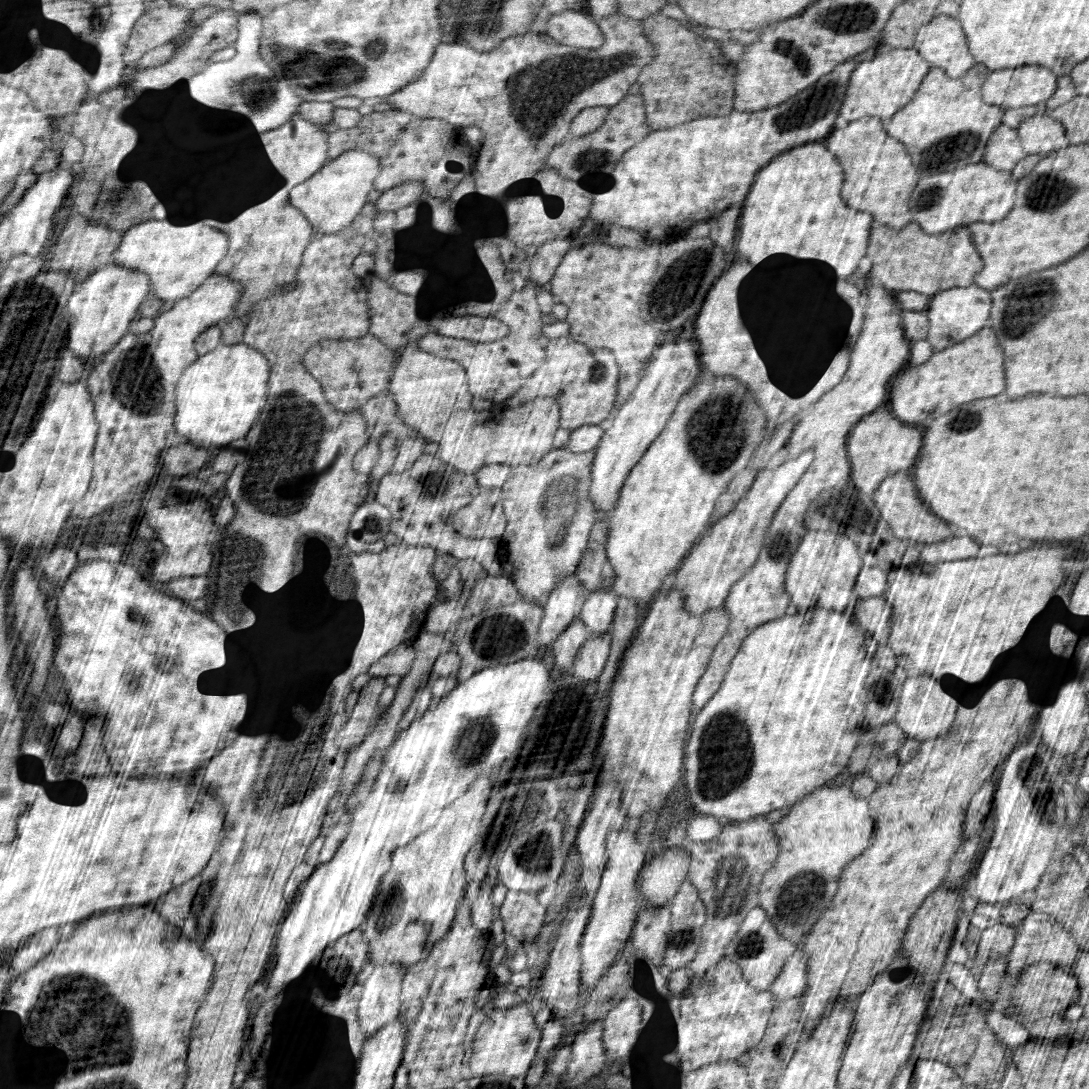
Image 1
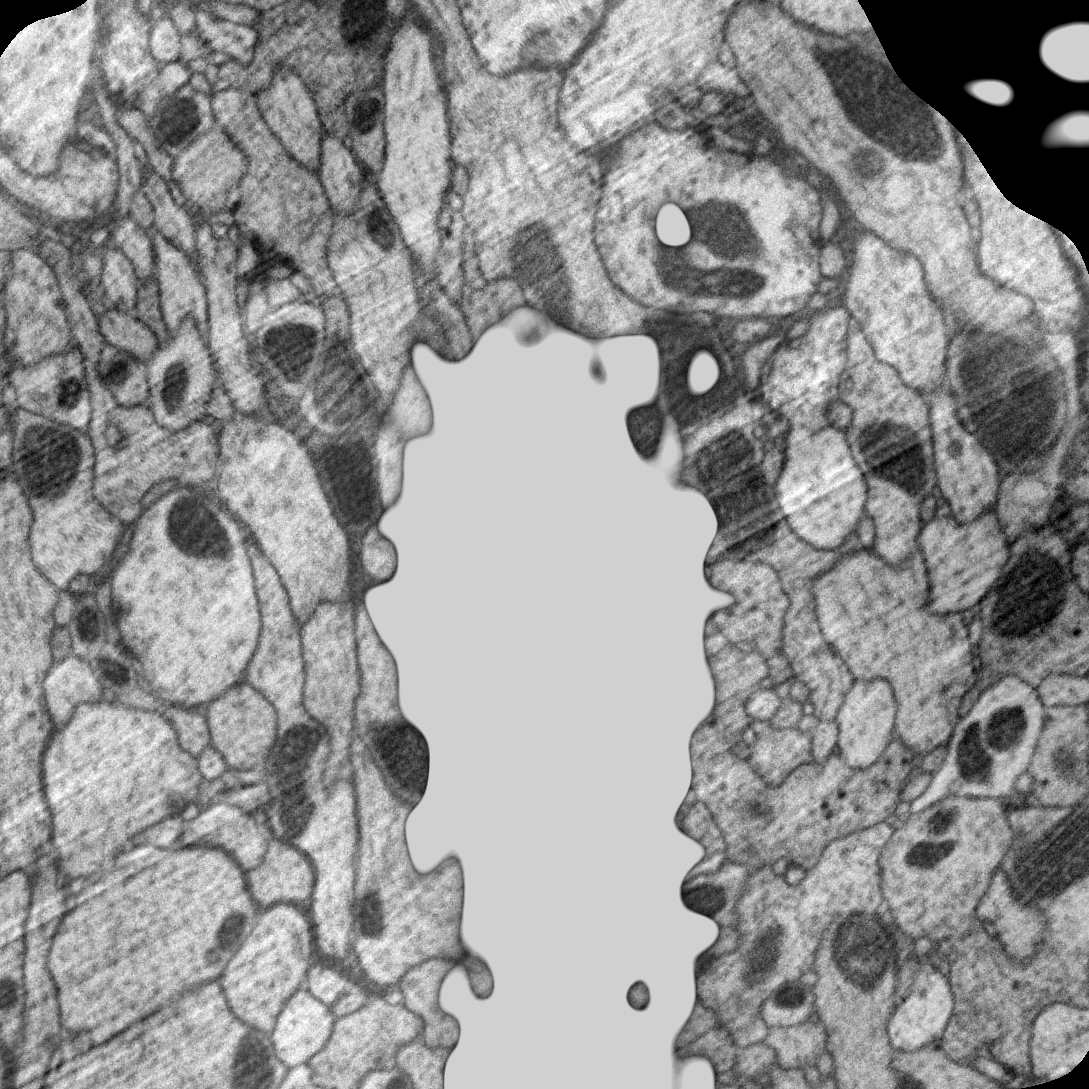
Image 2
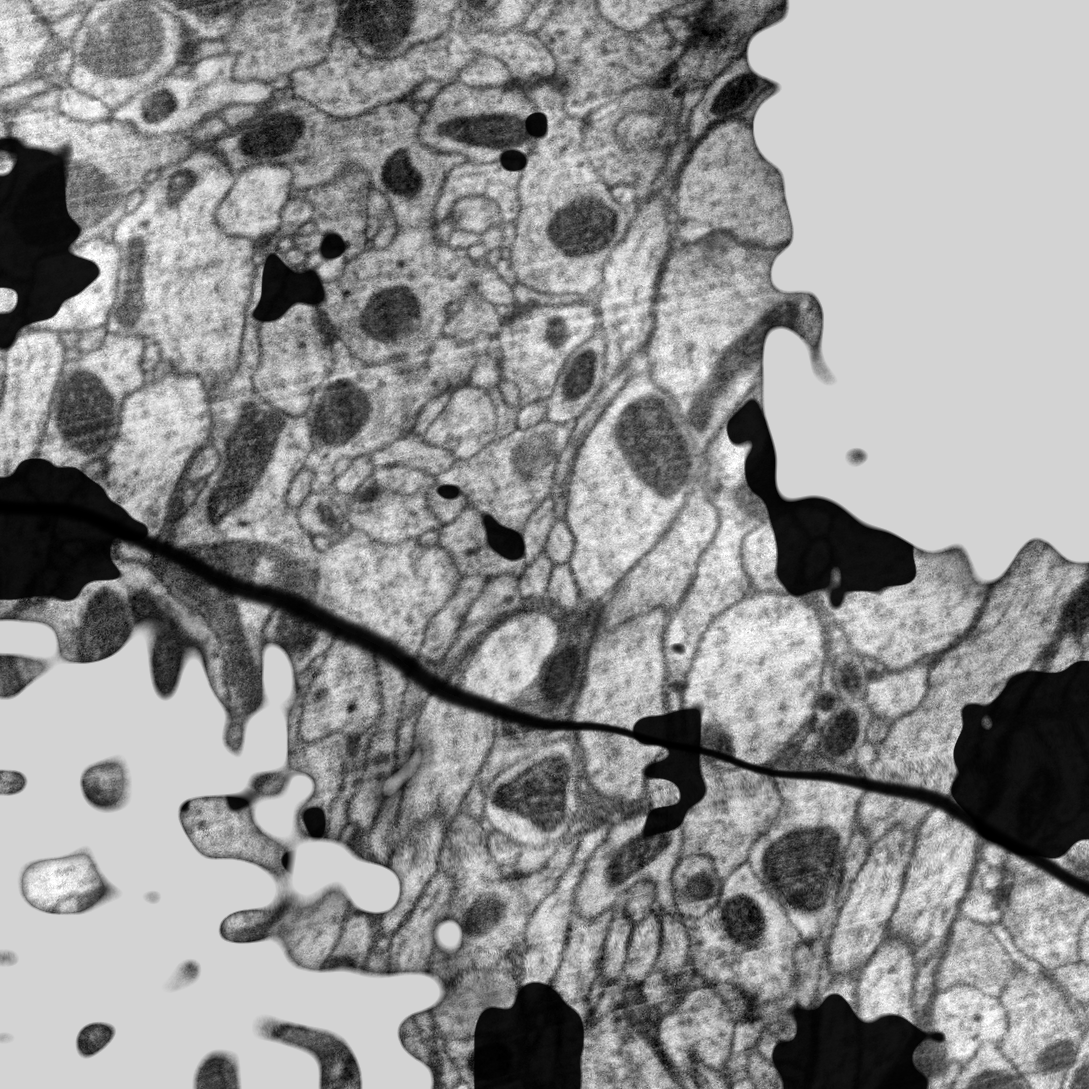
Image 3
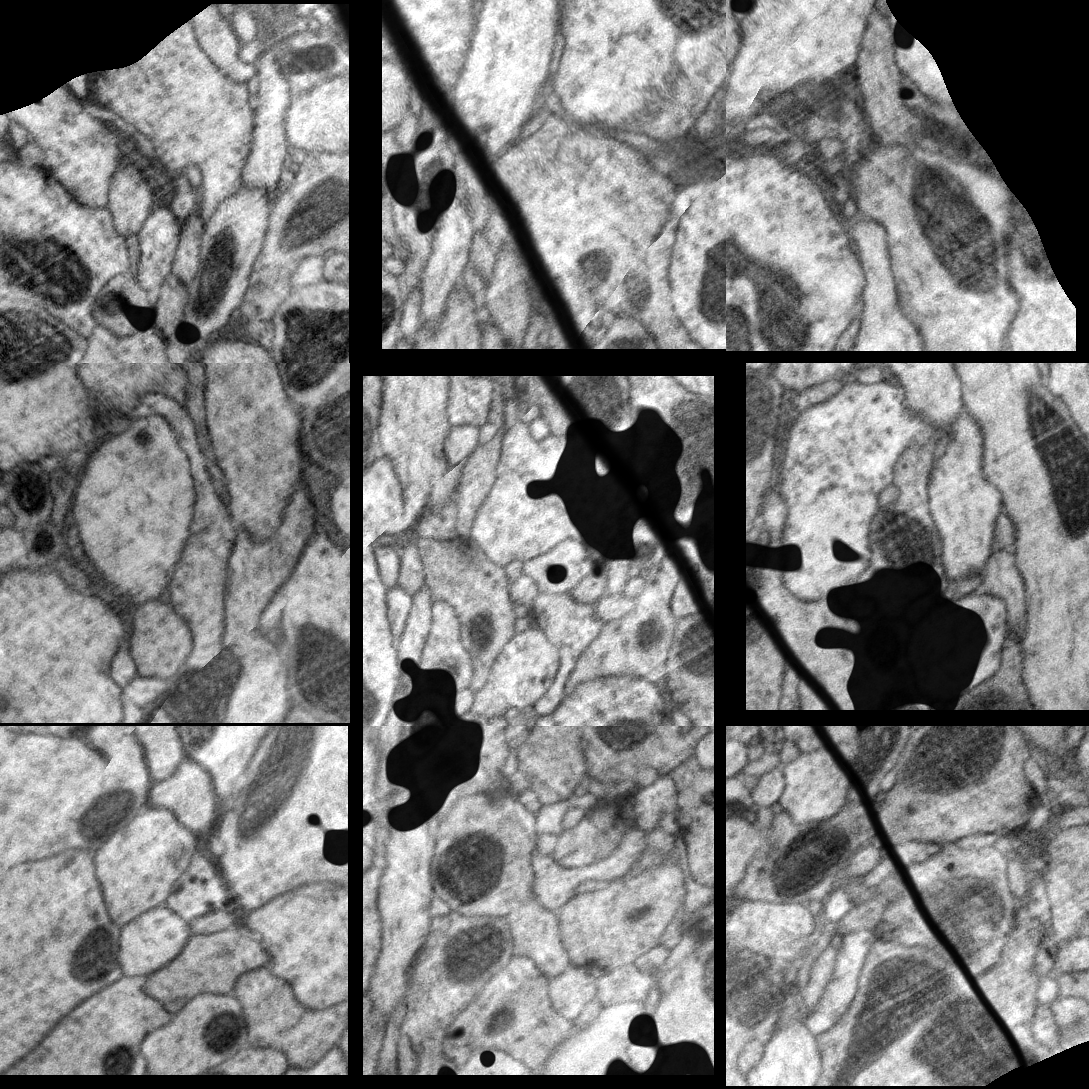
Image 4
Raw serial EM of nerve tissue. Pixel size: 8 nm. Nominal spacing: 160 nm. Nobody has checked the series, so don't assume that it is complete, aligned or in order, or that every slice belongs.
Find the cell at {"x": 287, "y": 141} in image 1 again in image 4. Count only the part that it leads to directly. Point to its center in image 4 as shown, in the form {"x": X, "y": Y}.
{"x": 815, "y": 658}

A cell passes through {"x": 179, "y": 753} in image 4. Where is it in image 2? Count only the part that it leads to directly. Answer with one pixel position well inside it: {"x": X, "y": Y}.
{"x": 240, "y": 835}

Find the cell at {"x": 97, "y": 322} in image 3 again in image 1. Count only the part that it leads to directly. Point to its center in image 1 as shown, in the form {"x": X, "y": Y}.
{"x": 180, "y": 253}

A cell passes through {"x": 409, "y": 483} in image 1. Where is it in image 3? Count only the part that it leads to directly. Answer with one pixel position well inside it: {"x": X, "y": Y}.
{"x": 384, "y": 515}

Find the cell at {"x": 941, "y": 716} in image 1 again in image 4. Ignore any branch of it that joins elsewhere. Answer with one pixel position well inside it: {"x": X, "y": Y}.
{"x": 6, "y": 549}

